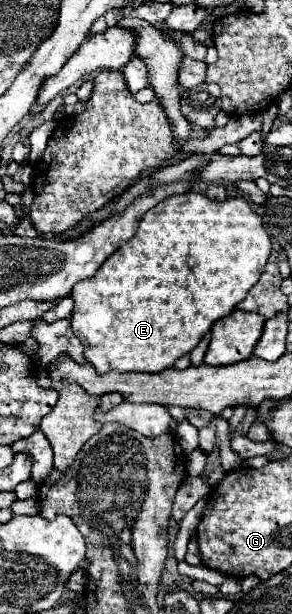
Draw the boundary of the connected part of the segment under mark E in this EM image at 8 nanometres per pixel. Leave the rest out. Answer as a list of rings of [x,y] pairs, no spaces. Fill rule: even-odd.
[[[187,192],[187,194],[165,198],[163,202],[159,202],[153,210],[149,210],[143,216],[135,236],[129,242],[125,242],[123,248],[119,248],[115,254],[111,254],[103,262],[103,266],[95,272],[93,278],[85,278],[85,280],[77,282],[73,292],[71,292],[71,298],[75,302],[75,308],[73,308],[73,314],[71,314],[71,326],[75,330],[75,336],[85,346],[87,362],[91,362],[99,374],[105,374],[109,370],[117,370],[117,372],[151,372],[151,374],[155,374],[155,372],[163,372],[165,368],[171,368],[177,358],[189,354],[199,344],[199,340],[203,338],[203,334],[209,332],[209,328],[211,328],[211,324],[215,320],[219,320],[219,318],[223,318],[223,316],[227,316],[229,312],[235,310],[235,306],[257,284],[259,276],[263,274],[263,268],[267,264],[269,254],[271,254],[269,234],[267,234],[267,230],[263,226],[261,216],[255,214],[255,210],[251,208],[247,198],[233,196],[233,198],[227,198],[227,200],[219,202],[219,200],[209,200],[201,192]]]

